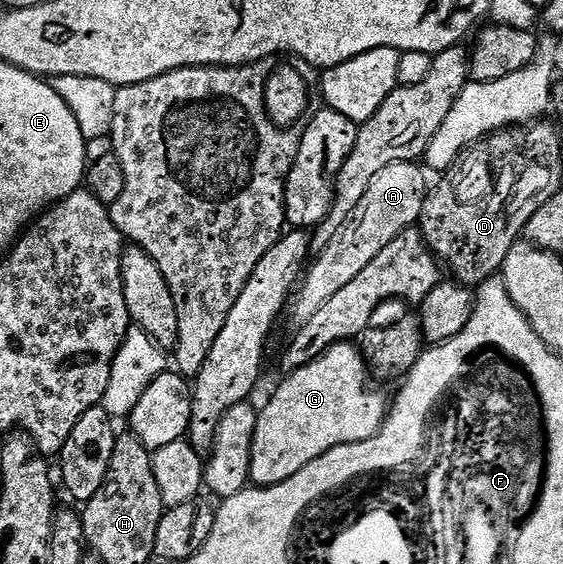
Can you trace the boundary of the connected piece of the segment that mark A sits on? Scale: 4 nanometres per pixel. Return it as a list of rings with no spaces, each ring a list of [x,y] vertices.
[[[397,162],[388,164],[388,168],[376,172],[376,176],[372,176],[364,196],[360,196],[360,204],[356,204],[356,212],[352,212],[352,216],[348,216],[348,220],[344,224],[344,228],[340,228],[340,232],[336,232],[336,236],[332,236],[328,248],[317,251],[316,257],[309,263],[288,310],[291,327],[297,328],[308,324],[308,320],[312,320],[312,316],[316,316],[316,312],[320,312],[320,308],[324,308],[324,304],[328,304],[328,300],[332,300],[332,296],[336,296],[336,292],[340,292],[340,288],[346,287],[355,276],[360,276],[360,272],[364,272],[364,268],[368,268],[368,264],[372,264],[372,260],[376,260],[376,256],[380,256],[380,252],[384,252],[384,248],[388,248],[388,244],[392,244],[392,240],[396,240],[396,236],[400,236],[400,232],[419,225],[428,189],[425,173],[427,174],[427,171],[418,162]]]

